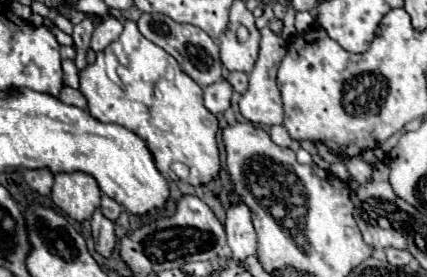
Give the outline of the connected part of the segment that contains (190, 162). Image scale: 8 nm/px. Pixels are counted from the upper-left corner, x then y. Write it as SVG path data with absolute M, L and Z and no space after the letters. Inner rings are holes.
M126 20L124 32L108 46L108 50L118 58L120 84L114 84L106 76L104 52L98 52L96 64L90 64L84 72L80 72L80 90L88 100L88 112L100 122L120 124L144 138L154 154L158 170L166 178L176 180L172 164L182 162L190 170L182 182L204 186L216 180L222 170L216 142L220 124L218 118L204 106L202 86L192 80L168 52L144 38L138 32L136 22Z

